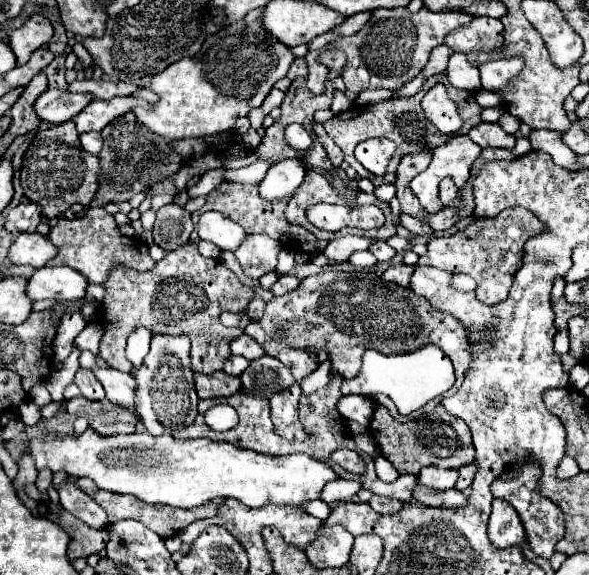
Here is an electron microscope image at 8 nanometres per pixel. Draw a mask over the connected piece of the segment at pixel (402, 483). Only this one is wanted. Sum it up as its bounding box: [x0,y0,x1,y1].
[358,455,418,501]

